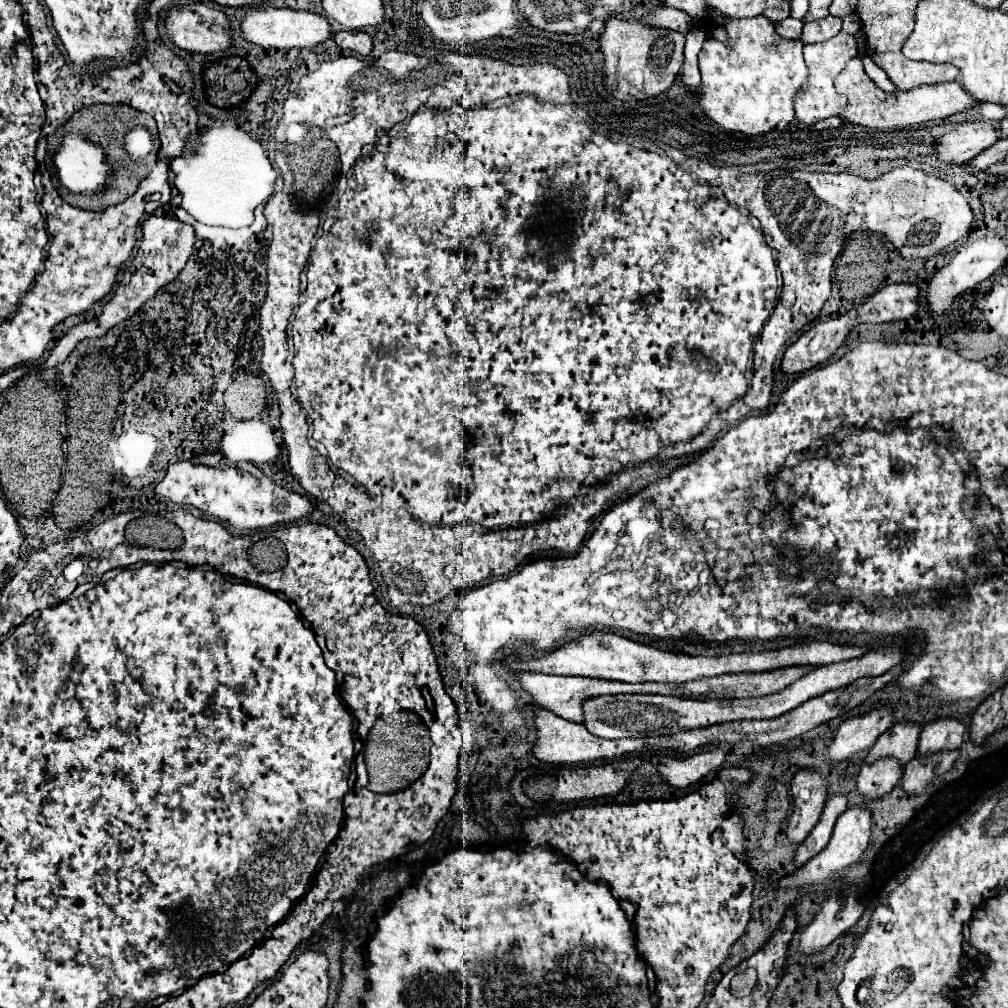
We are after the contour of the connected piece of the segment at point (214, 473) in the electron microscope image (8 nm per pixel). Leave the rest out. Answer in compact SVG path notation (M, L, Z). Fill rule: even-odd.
M179 461L175 465L169 465L169 473L155 487L155 493L179 505L199 507L203 513L227 521L231 527L239 531L269 529L275 523L297 521L303 515L309 515L313 511L307 497L283 489L251 463L219 469L207 465L193 465L191 461Z

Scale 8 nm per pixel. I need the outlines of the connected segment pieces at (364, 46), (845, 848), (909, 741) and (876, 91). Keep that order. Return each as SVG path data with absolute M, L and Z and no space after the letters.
M341 31L341 33L335 33L335 43L341 49L349 49L349 51L355 51L359 55L369 55L371 49L373 49L371 35L367 35L363 31Z
M861 805L849 807L837 819L835 831L833 831L833 837L831 837L829 845L817 857L813 857L813 861L807 861L801 869L797 869L795 881L811 883L811 881L821 881L823 877L829 877L833 873L841 873L843 869L847 869L849 865L853 865L861 857L861 853L867 849L869 835L871 835L871 811L867 807L861 807Z
M913 721L895 723L891 729L887 729L883 735L879 735L879 739L871 747L865 763L873 763L883 757L897 757L905 765L917 753L919 733L921 733L919 723L913 723Z
M851 59L843 73L837 77L837 91L841 95L847 95L847 107L839 113L839 119L843 123L871 127L871 129L905 129L911 125L921 125L931 119L945 119L949 115L955 115L959 111L969 109L975 101L969 97L969 93L957 83L937 83L937 85L919 85L909 91L893 91L885 93L879 89L867 75L859 59Z

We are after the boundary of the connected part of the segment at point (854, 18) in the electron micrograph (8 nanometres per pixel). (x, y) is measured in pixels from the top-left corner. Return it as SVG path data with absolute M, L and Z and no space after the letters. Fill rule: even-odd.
M855 11L844 17L842 21L842 30L851 35L855 36L861 29L861 21Z

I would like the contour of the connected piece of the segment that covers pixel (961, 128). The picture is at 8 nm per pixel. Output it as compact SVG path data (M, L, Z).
M975 121L957 125L953 131L939 137L939 145L935 143L935 155L943 163L967 163L983 149L991 147L999 139L997 131L993 131L991 123Z

